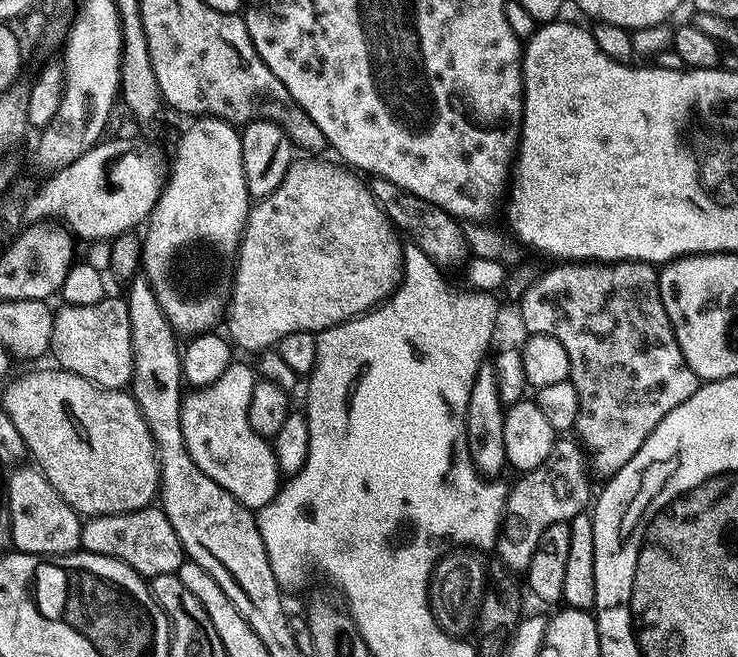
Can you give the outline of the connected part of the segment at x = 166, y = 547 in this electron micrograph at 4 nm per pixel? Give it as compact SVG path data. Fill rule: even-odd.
M159 506L85 519L80 529L80 548L94 555L112 556L132 567L143 578L179 573L186 559L174 526L170 526L164 509Z

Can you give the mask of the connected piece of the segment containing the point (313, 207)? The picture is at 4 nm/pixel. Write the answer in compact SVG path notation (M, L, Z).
M322 158L304 159L308 160L293 159L278 190L259 197L249 207L248 221L235 253L232 301L226 304L227 335L237 349L268 350L286 338L286 334L298 330L319 334L325 328L333 328L343 320L351 320L376 307L379 301L388 299L404 279L405 249L400 249L394 225L378 206L367 183L351 176L354 174L343 167L335 168L318 160Z

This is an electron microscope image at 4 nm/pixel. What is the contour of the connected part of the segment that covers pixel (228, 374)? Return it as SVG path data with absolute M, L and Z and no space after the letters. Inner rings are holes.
M233 362L228 369L213 384L207 384L190 392L180 405L180 421L182 422L182 434L186 438L186 446L190 458L204 471L222 490L226 490L240 504L247 508L259 510L269 504L276 493L282 487L282 473L276 464L276 456L272 452L272 445L265 437L260 436L250 426L248 411L250 410L250 394L254 390L258 376L244 364Z

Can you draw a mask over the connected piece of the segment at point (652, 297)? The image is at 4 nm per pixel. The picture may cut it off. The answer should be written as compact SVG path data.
M566 262L556 267L560 268L552 269L545 276L544 273L537 275L533 284L524 292L524 296L518 301L520 320L524 323L525 333L533 336L538 334L553 336L558 338L558 342L562 342L562 346L566 346L566 354L570 358L568 375L578 390L580 399L580 413L576 419L575 431L580 432L579 439L589 449L592 447L596 451L595 471L597 468L602 474L601 477L607 478L613 476L618 470L622 470L622 466L626 466L626 462L630 462L630 458L634 458L634 454L638 454L642 442L646 442L646 438L650 438L650 434L658 426L658 422L662 422L662 418L666 418L666 414L670 414L670 410L674 410L679 404L686 402L686 398L693 396L699 390L702 381L694 374L694 370L690 370L690 366L678 346L678 338L674 334L672 323L666 314L666 306L662 306L658 272L653 265L639 262Z

